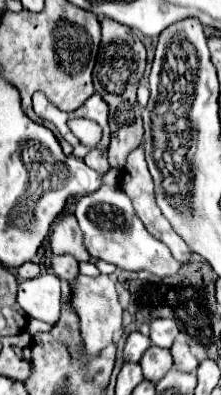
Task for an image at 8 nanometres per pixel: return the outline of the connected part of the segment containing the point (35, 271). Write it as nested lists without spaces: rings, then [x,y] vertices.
[[[29,261],[29,263],[23,263],[19,269],[17,269],[17,277],[19,279],[33,279],[33,277],[37,277],[39,275],[39,265],[37,263],[33,263],[33,261]]]

